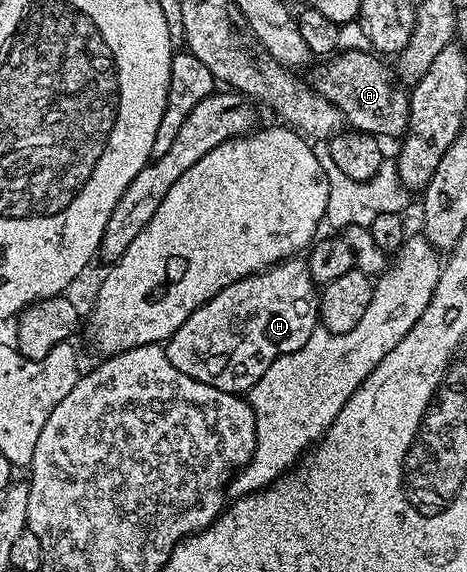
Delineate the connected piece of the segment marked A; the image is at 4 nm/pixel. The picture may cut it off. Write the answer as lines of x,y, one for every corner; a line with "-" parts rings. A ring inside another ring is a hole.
369,49
338,52
324,62
325,69
314,75
311,85
316,93
339,107
346,122
356,132
369,133
378,139
401,139
409,132
409,93
399,84
390,66
388,69
380,60
384,61

